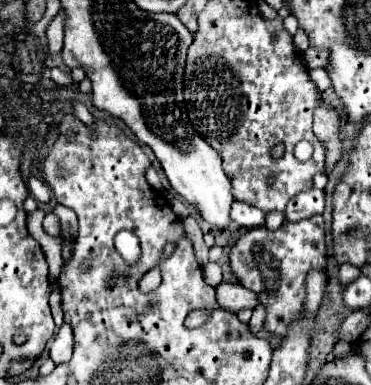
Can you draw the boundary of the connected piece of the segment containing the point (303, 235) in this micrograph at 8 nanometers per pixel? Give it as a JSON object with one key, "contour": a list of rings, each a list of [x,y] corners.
{"contour":[[[312,216],[300,222],[284,222],[278,230],[252,228],[242,234],[230,248],[230,270],[238,282],[256,292],[258,304],[266,306],[264,328],[284,338],[288,326],[304,316],[306,274],[310,270],[326,270],[326,242],[324,242],[324,218]]]}

